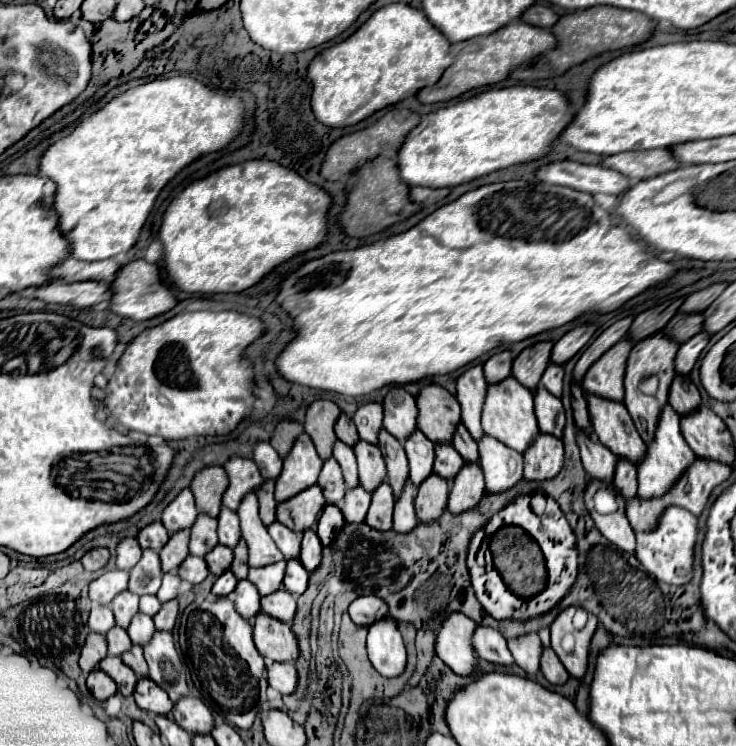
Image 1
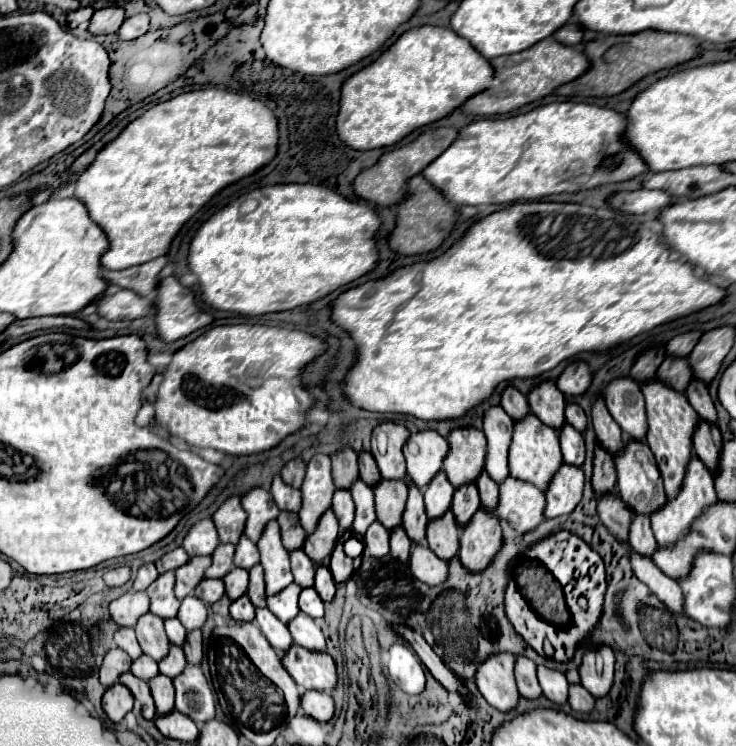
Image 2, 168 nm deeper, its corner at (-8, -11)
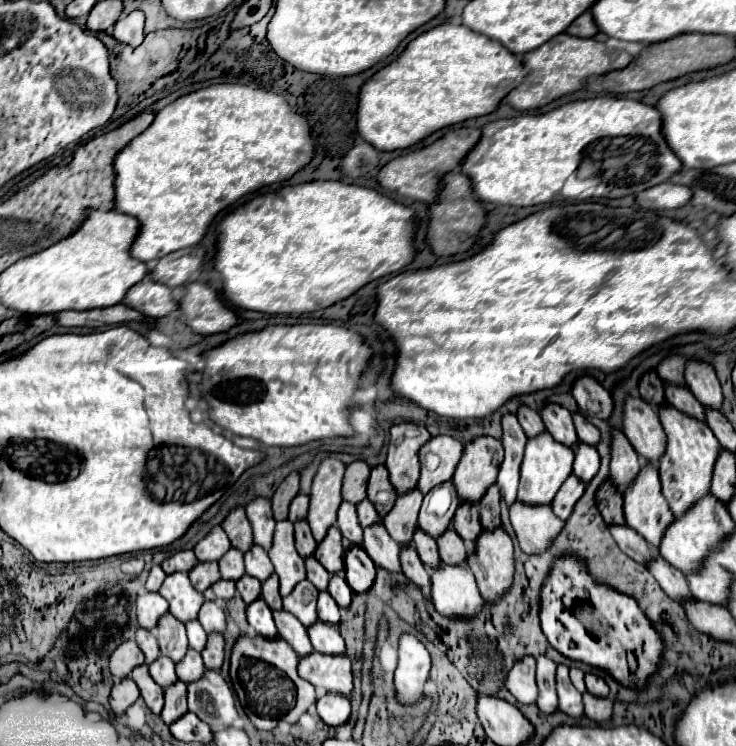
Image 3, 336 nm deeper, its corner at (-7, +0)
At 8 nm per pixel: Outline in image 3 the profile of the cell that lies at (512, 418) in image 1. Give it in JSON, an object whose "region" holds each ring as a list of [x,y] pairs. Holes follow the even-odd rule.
{"region":[[[542,432],[534,438],[528,438],[524,460],[520,466],[520,488],[518,498],[532,504],[550,504],[554,494],[558,492],[560,484],[570,476],[572,472],[572,448],[558,444],[550,432]]]}

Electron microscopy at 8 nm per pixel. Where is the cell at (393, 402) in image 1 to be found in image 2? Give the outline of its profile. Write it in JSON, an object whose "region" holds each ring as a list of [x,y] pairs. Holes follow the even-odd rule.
{"region":[[[421,431],[411,435],[405,443],[405,459],[407,459],[407,473],[413,485],[425,489],[433,475],[443,471],[445,455],[449,453],[449,443],[435,431]]]}

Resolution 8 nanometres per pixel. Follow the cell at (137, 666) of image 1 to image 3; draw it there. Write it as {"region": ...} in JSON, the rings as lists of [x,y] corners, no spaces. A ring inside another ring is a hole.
{"region":[[[176,680],[168,688],[164,688],[164,708],[160,716],[166,724],[172,724],[172,720],[176,720],[176,716],[182,716],[184,712],[188,712],[186,684],[182,680]]]}

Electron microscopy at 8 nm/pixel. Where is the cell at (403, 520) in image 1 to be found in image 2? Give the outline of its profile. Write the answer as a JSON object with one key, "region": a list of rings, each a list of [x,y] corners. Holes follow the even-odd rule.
{"region":[[[413,545],[411,549],[411,571],[413,575],[427,583],[427,585],[441,585],[445,583],[447,575],[449,575],[449,567],[443,559],[437,559],[437,555],[433,555],[433,551],[429,551],[427,545]]]}

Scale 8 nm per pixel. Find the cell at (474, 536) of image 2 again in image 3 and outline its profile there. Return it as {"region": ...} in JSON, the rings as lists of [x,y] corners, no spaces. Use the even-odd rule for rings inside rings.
{"region":[[[502,526],[482,530],[480,536],[468,544],[466,564],[472,570],[484,600],[494,602],[500,592],[506,592],[510,586],[514,574],[512,554],[512,540]]]}

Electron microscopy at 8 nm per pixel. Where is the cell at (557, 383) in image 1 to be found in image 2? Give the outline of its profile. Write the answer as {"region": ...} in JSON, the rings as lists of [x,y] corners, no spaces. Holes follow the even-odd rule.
{"region":[[[575,403],[567,405],[565,415],[567,415],[567,423],[569,423],[569,425],[573,425],[579,433],[585,433],[585,427],[587,427],[587,417],[585,417],[585,413],[583,413],[583,409],[581,409],[579,405],[575,405]]]}

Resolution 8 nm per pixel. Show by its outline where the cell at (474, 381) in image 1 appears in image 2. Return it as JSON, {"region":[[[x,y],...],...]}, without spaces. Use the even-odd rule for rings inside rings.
{"region":[[[491,407],[483,419],[483,433],[487,437],[485,471],[495,483],[501,485],[509,477],[507,455],[513,437],[513,419],[501,407]]]}

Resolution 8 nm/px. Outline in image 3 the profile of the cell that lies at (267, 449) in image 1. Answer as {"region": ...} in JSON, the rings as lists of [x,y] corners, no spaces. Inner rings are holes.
{"region":[[[298,494],[298,496],[294,496],[294,500],[290,502],[290,516],[288,516],[288,520],[292,520],[292,522],[296,522],[296,520],[300,520],[300,518],[306,518],[306,514],[308,514],[308,496],[304,494]]]}

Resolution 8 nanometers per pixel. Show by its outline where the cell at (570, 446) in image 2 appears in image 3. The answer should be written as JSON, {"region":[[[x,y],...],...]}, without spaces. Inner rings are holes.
{"region":[[[578,442],[574,448],[574,474],[580,476],[580,480],[590,482],[598,472],[598,466],[600,466],[600,458],[596,448],[590,444]]]}

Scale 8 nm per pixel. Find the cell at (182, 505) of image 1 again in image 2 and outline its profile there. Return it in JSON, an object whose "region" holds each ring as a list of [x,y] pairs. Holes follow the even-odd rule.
{"region":[[[203,519],[195,523],[183,541],[183,549],[189,553],[189,557],[197,557],[197,555],[211,557],[217,545],[219,545],[219,537],[211,519]]]}

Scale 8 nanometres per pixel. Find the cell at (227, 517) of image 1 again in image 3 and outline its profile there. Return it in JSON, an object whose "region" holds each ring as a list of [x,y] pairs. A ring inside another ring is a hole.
{"region":[[[252,544],[252,548],[248,552],[244,552],[244,566],[246,566],[246,574],[264,580],[264,576],[272,574],[272,564],[268,554],[264,552],[262,546]]]}

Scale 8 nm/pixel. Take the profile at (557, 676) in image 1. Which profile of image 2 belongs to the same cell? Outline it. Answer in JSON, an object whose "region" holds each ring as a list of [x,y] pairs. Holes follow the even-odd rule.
{"region":[[[571,685],[569,687],[569,705],[573,707],[573,711],[591,713],[595,709],[595,697],[581,685]]]}

